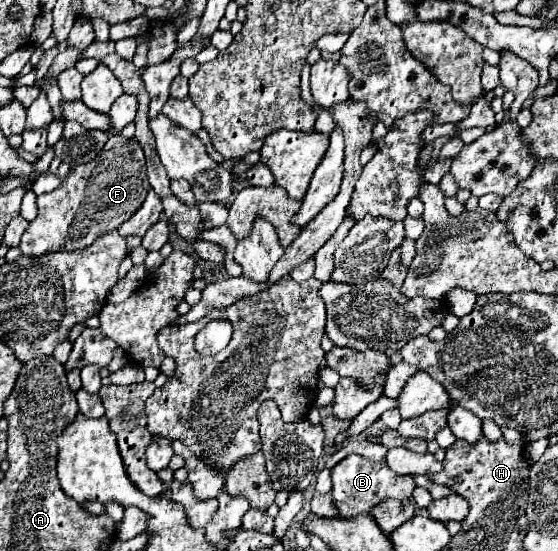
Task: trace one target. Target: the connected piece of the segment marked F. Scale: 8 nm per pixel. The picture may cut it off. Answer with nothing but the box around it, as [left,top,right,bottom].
[18,135,148,255]

